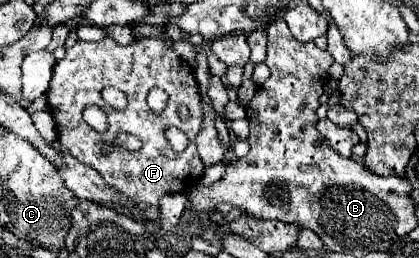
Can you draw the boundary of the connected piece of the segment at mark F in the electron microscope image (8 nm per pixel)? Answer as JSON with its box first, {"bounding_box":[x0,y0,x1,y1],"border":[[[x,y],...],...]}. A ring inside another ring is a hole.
{"bounding_box":[46,37,204,205],"border":[[[104,37],[100,41],[78,41],[66,51],[64,59],[54,65],[46,101],[58,127],[60,145],[64,145],[64,149],[68,149],[74,159],[96,169],[104,177],[104,181],[110,187],[118,189],[124,197],[148,205],[158,205],[162,195],[184,193],[198,185],[196,181],[204,173],[204,163],[194,145],[194,137],[202,129],[204,121],[204,111],[200,107],[200,89],[190,63],[186,63],[182,57],[176,57],[170,39],[144,37],[126,47],[118,45],[110,37]],[[104,87],[120,89],[126,95],[128,105],[124,109],[110,107],[100,95]],[[152,87],[160,87],[168,93],[168,103],[162,113],[156,113],[146,105],[146,95]],[[90,103],[100,105],[108,113],[110,125],[104,133],[94,131],[82,119],[82,111]],[[180,107],[188,109],[188,119],[180,119]],[[166,127],[178,127],[188,135],[190,143],[182,153],[172,151],[170,143],[164,137]],[[120,131],[136,135],[144,143],[142,149],[132,153],[112,145]]]}

